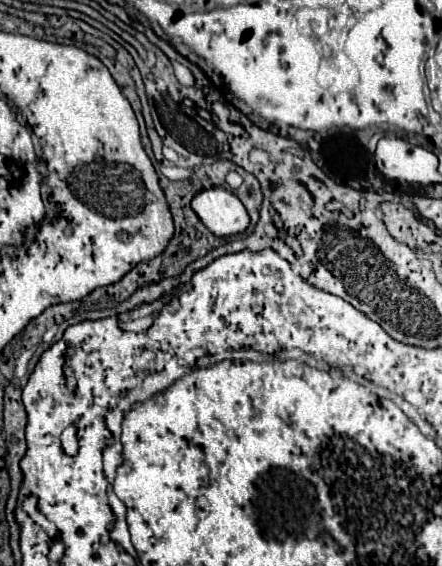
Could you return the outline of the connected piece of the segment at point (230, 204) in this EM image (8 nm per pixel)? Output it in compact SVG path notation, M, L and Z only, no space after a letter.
M211 187L195 193L191 209L199 215L201 223L219 237L241 233L249 225L249 215L243 203L223 187Z

